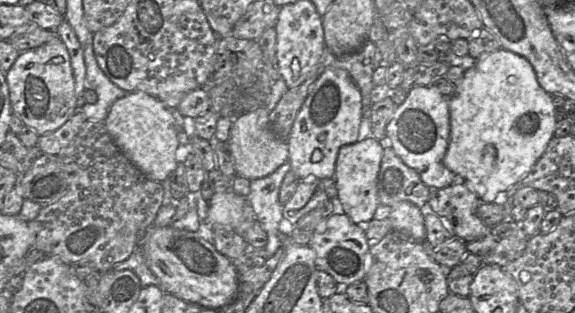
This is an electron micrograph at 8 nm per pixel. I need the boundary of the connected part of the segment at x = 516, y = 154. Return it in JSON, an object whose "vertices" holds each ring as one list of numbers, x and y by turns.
{"vertices":[[500,48,494,52,483,53,475,61,472,68,465,71,461,81,456,85,453,94,448,98,450,113,449,144,443,157,443,164,450,171,465,180,465,184,485,203,493,203,499,192,509,190,520,179,526,176,538,159,544,153,549,141,554,137,556,125,555,106,550,94,545,92,539,85,532,65,524,57,511,51]]}

